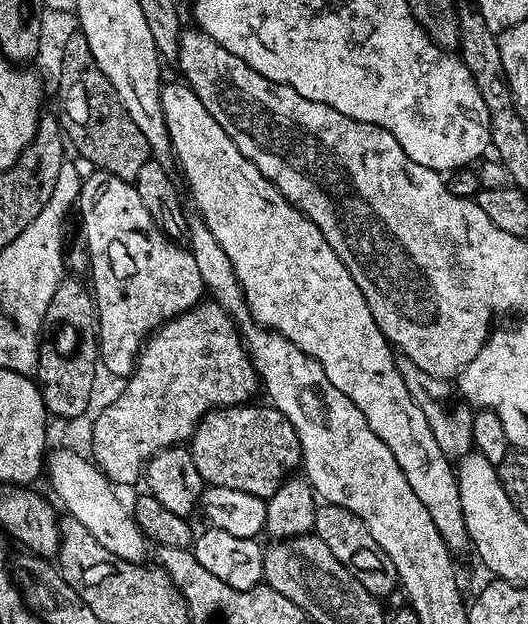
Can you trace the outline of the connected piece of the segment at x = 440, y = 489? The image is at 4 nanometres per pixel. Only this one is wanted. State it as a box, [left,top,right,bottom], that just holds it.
[159,81,469,552]

